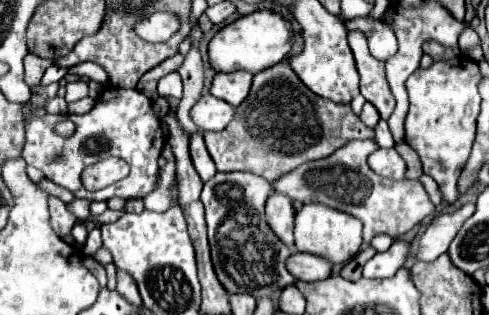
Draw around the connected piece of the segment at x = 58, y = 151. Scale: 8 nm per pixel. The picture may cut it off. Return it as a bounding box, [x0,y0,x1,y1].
[23,88,165,200]

